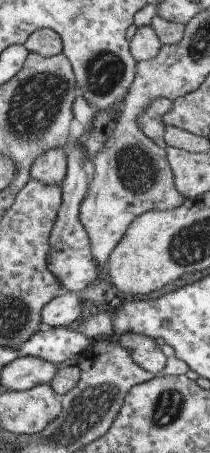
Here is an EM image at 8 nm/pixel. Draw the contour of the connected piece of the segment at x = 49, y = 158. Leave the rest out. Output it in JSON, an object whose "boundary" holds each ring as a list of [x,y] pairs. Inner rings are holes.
{"boundary":[[[51,149],[37,156],[29,168],[29,178],[45,185],[60,186],[66,161],[60,149]]]}

